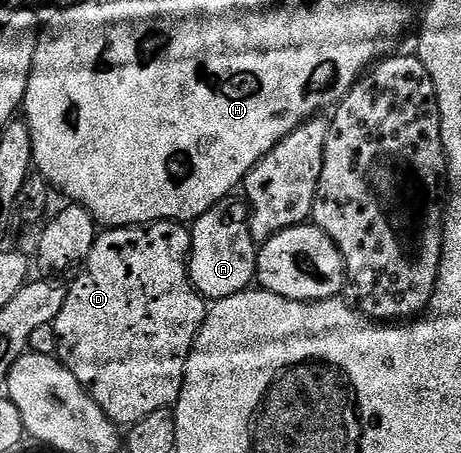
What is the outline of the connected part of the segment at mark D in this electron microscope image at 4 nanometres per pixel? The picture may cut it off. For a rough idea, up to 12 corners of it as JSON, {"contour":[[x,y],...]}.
{"contour":[[190,226],[98,232],[52,324],[118,427],[176,406]]}

